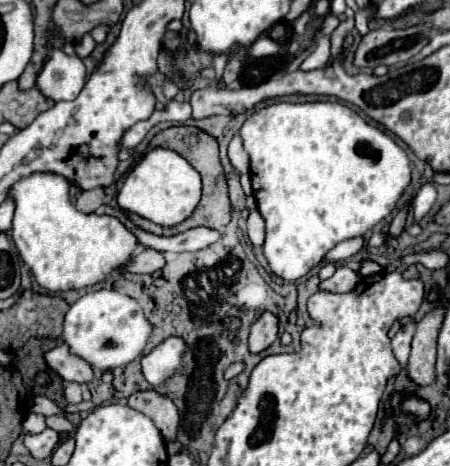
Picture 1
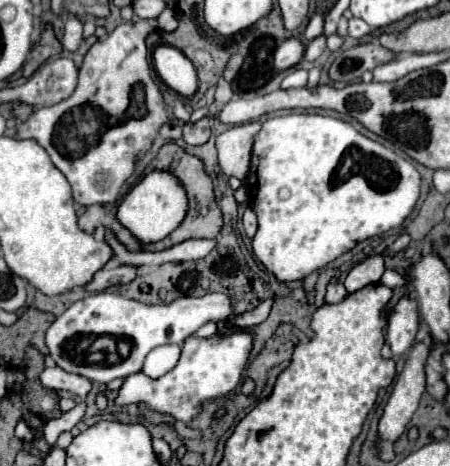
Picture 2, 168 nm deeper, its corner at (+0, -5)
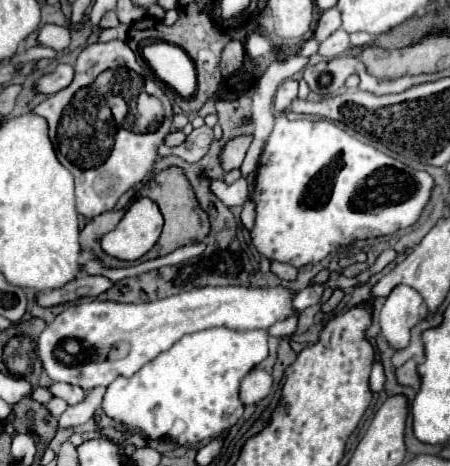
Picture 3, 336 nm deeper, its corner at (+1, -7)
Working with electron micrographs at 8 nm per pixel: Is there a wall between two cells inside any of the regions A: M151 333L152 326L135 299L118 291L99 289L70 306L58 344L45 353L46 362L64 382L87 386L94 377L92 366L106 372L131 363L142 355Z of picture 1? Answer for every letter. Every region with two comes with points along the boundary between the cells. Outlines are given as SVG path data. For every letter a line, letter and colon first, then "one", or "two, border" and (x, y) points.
A: two, border (59, 340), (63, 341), (73, 352), (81, 356), (91, 366)

